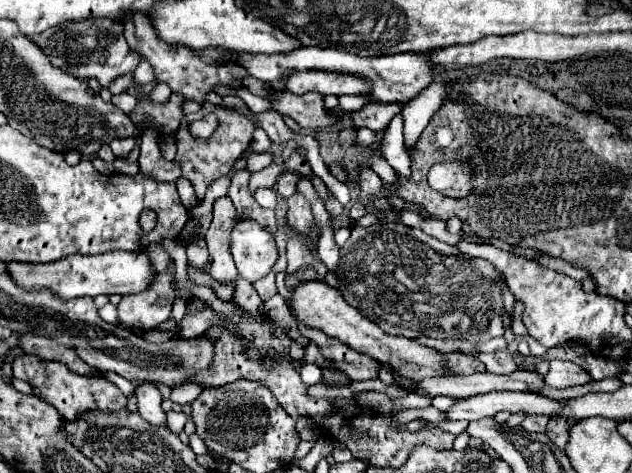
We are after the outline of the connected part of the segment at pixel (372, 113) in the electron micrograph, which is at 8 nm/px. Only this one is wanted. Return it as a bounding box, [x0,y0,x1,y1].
[349,103,402,132]

